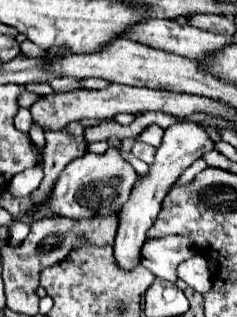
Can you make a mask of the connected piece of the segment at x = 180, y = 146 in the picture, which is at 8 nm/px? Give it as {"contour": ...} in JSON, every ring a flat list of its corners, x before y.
{"contour":[[176,122,170,128,166,128,162,146,156,152,156,162,150,166,148,176,140,176,138,184,134,186,130,200,118,214,118,232,116,232,116,242,114,242,114,258,116,264,122,270,134,270,140,262,140,248,146,240,146,232,152,228,156,222,156,216,162,208,162,200,170,186,176,182,176,178,202,154,214,150,214,142,210,140,210,134,200,122]]}

